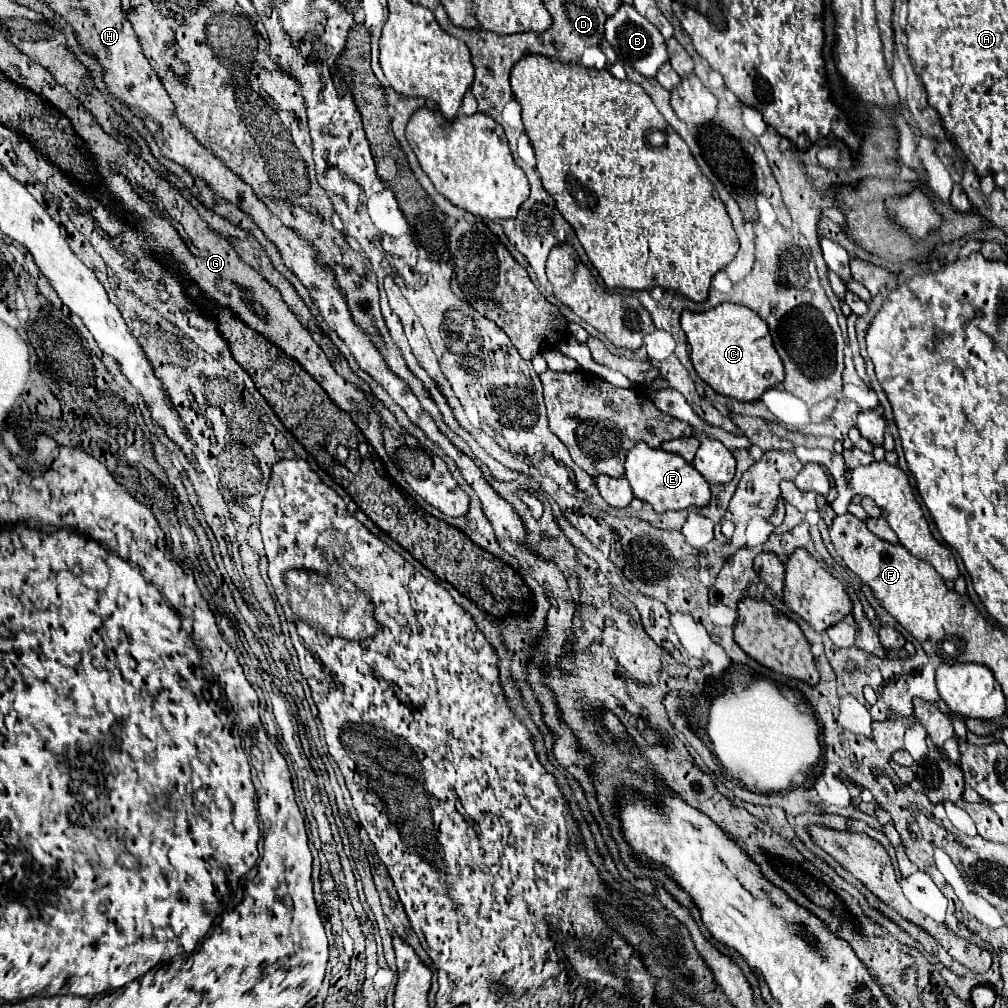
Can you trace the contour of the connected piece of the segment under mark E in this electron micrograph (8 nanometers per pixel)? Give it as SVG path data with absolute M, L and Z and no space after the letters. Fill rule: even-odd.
M638 442L626 456L626 472L634 496L652 504L656 512L666 510L684 510L684 508L702 508L710 502L710 486L700 476L700 472L686 462L682 456L664 452L660 448L646 448L644 442Z

